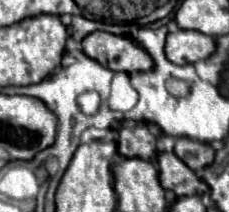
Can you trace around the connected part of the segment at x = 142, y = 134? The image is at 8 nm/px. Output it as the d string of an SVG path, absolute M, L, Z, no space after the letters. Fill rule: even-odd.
M131 126L119 130L119 154L125 158L155 160L157 138L145 126Z

